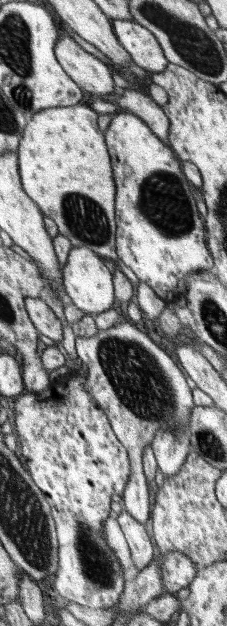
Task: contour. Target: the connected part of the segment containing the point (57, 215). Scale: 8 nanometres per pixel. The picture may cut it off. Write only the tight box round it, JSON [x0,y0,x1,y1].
[18,105,140,288]

